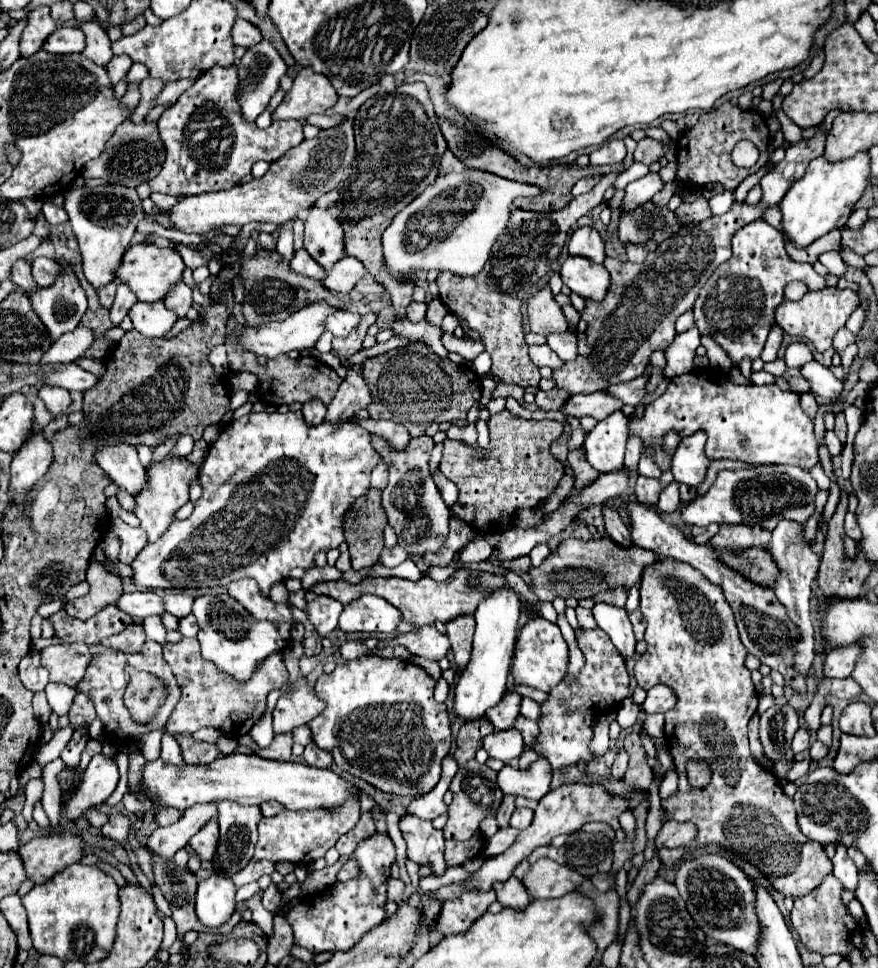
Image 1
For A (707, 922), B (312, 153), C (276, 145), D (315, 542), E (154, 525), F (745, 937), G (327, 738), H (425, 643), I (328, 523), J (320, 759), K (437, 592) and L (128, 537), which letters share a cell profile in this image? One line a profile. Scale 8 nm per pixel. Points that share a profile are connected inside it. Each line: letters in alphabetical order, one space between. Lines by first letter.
A F
B
C
D I
E
G
H
J
K
L

